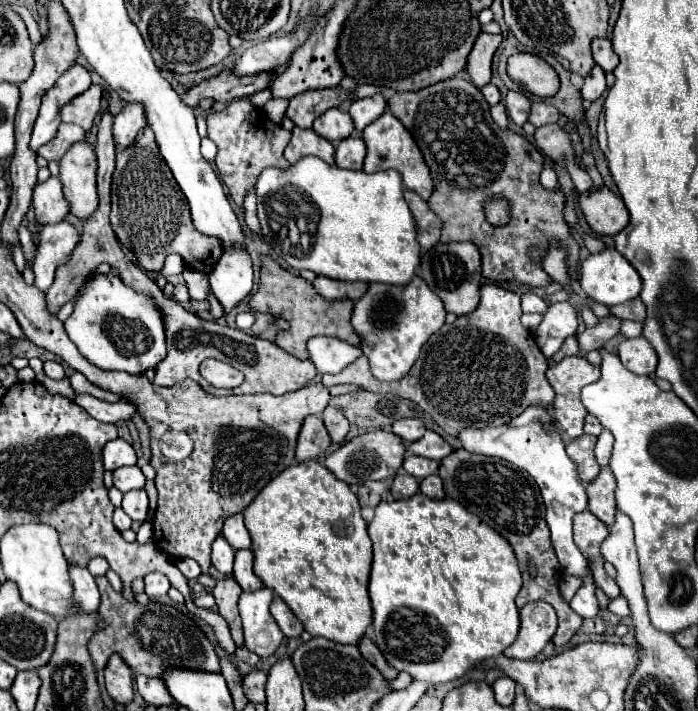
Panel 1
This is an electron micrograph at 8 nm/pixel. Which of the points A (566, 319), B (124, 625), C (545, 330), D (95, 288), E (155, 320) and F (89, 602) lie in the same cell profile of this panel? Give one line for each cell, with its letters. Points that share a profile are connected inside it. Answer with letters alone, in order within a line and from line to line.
A C
B
D E
F

